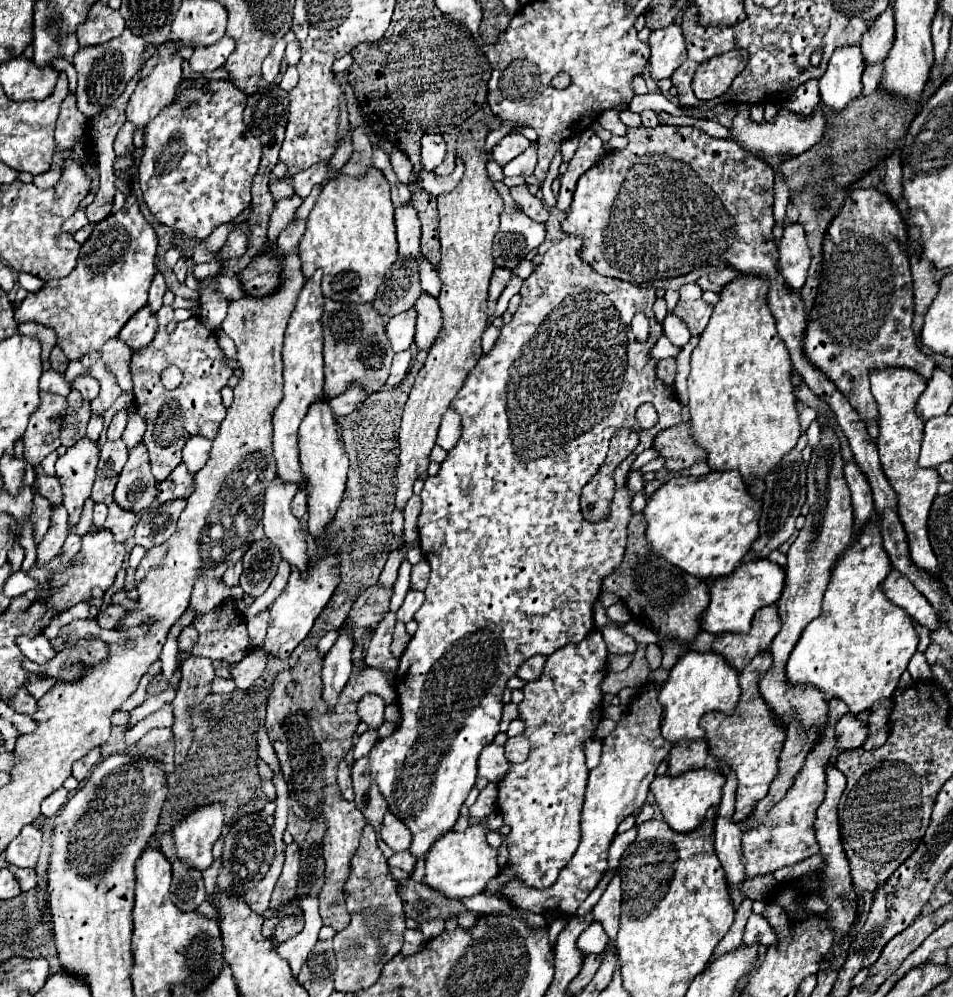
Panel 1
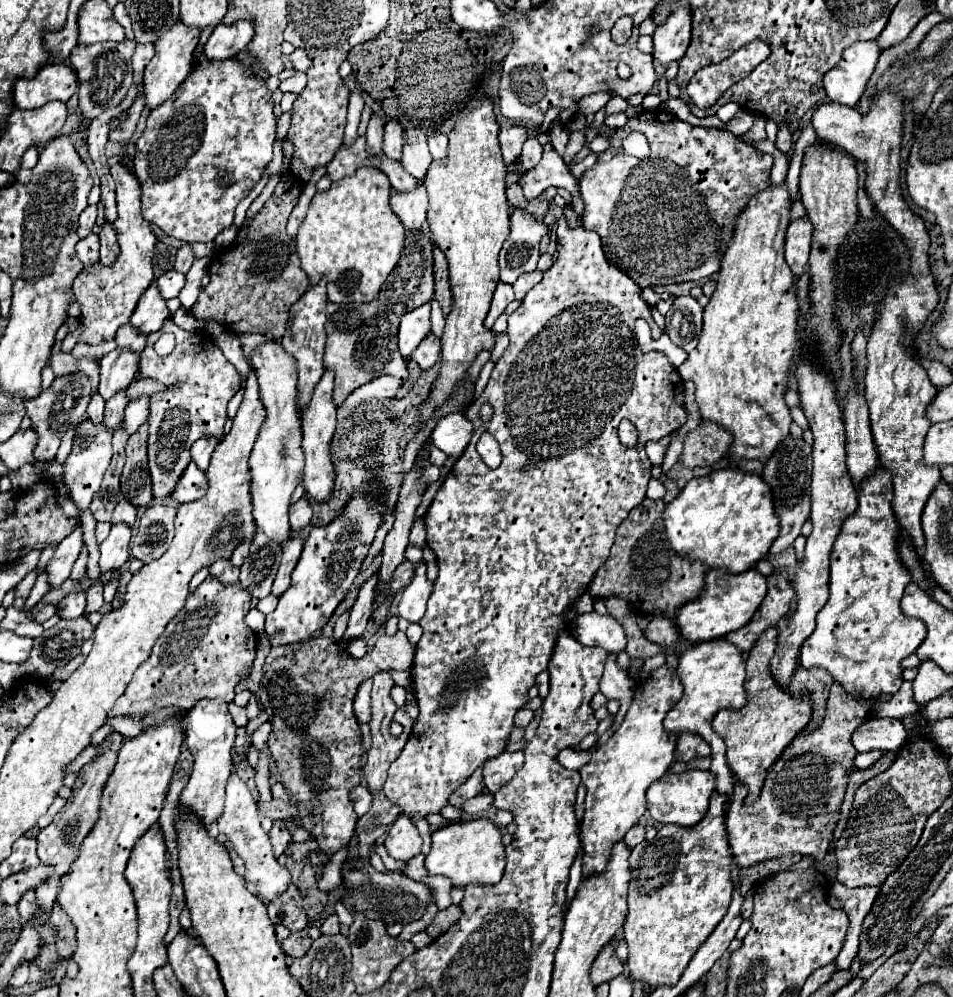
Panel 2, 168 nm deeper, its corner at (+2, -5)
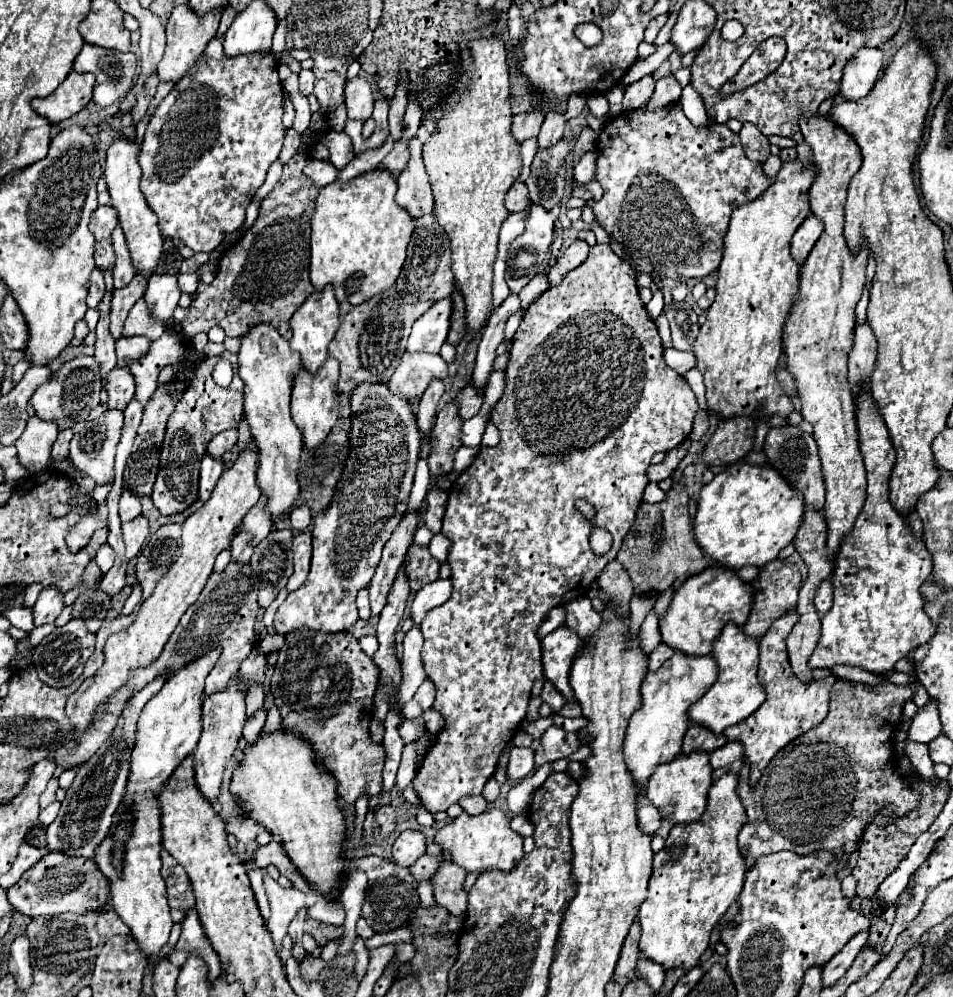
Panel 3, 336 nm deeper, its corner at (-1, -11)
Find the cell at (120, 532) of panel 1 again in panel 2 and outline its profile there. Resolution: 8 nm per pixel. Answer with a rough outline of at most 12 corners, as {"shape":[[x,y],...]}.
{"shape":[[122,499],[114,509],[112,523],[136,521],[136,507]]}

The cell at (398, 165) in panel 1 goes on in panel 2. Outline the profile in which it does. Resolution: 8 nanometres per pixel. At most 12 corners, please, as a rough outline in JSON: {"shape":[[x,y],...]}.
{"shape":[[396,119],[384,127],[384,155],[400,161],[404,129]]}

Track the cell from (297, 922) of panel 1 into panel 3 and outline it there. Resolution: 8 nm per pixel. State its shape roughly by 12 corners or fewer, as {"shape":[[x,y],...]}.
{"shape":[[305,955],[301,975],[307,981],[319,975],[325,961],[321,957]]}

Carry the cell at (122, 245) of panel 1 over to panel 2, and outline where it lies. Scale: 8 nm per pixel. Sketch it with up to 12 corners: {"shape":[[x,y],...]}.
{"shape":[[116,181],[120,255],[74,283],[84,343],[114,339],[154,281],[140,181]]}

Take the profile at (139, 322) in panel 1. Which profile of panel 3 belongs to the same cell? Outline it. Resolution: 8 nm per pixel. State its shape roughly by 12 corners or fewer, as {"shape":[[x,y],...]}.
{"shape":[[153,273],[143,297],[169,323],[181,297],[175,275]]}

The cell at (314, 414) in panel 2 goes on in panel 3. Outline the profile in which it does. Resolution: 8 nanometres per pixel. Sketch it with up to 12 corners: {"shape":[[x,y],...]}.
{"shape":[[339,363],[315,375],[301,369],[291,395],[307,451],[339,419]]}

